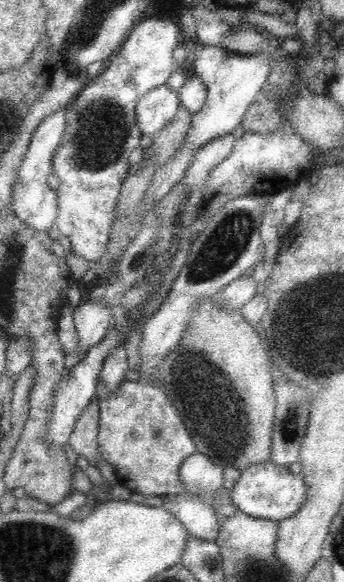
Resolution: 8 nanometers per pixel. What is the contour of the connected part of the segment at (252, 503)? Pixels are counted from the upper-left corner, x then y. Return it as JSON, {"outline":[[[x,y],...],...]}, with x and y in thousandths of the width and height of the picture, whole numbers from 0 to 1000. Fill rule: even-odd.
{"outline":[[[770,790],[698,809],[695,821],[669,842],[669,851],[683,871],[715,885],[811,897],[855,887],[878,873],[892,856],[892,844],[895,835],[878,809],[852,814],[837,802]]]}

